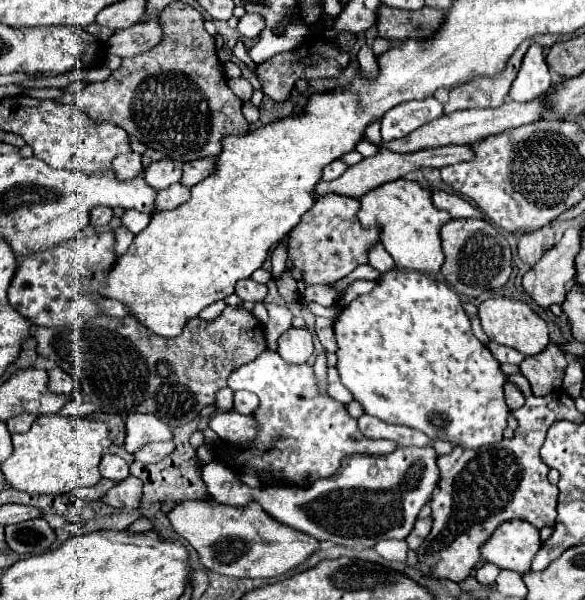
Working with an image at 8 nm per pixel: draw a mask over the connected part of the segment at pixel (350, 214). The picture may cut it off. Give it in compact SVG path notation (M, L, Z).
M342 195L320 197L312 211L300 219L300 223L290 231L288 257L292 265L304 273L306 285L316 283L336 283L352 273L360 263L368 263L368 249L378 241L378 229L364 229L358 223L358 199Z

